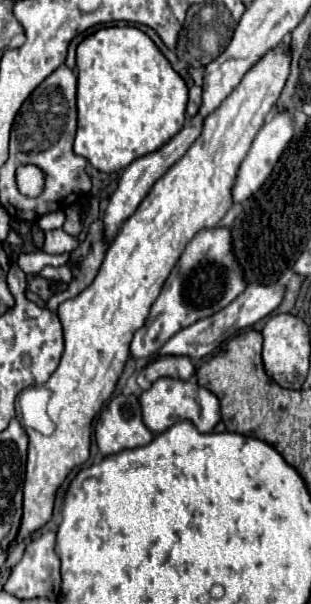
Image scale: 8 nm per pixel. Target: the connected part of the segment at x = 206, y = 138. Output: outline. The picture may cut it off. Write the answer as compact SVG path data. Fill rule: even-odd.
M289 43L269 49L243 75L241 83L233 89L233 93L211 115L207 115L209 123L203 123L203 131L195 139L195 143L161 179L157 179L151 193L143 199L143 203L137 207L137 211L123 223L119 235L113 239L113 243L109 245L109 249L105 253L105 259L99 267L95 281L85 291L81 291L77 297L67 299L57 307L57 315L63 325L65 351L63 351L57 371L45 383L45 387L53 391L49 405L47 405L47 413L57 413L57 429L49 437L41 435L33 429L25 429L29 435L29 457L27 457L27 477L25 477L25 487L23 487L23 525L19 529L17 541L31 535L37 529L41 529L51 519L57 489L63 485L67 475L77 465L83 465L89 459L93 419L101 411L103 403L111 397L111 393L117 385L117 379L123 373L125 361L129 359L129 345L131 345L133 333L143 327L153 301L157 299L171 269L179 261L185 245L195 237L195 233L199 229L215 227L225 217L225 213L231 209L231 205L233 205L231 189L235 185L237 169L239 169L241 161L245 159L253 137L263 127L269 113L275 109L279 95L285 87L285 81L289 77L289 67L291 67L289 49L291 49Z

